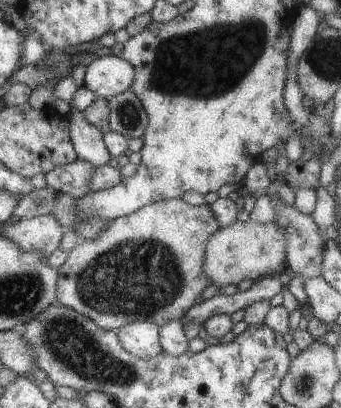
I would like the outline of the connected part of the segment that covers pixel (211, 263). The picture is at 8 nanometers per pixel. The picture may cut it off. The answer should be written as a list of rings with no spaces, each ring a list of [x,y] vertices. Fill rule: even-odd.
[[[251,219],[245,222],[237,220],[229,227],[220,227],[219,231],[207,241],[205,263],[203,263],[205,277],[219,289],[226,285],[238,285],[245,279],[257,280],[284,270],[286,268],[286,233],[287,231],[275,222],[259,223]]]

